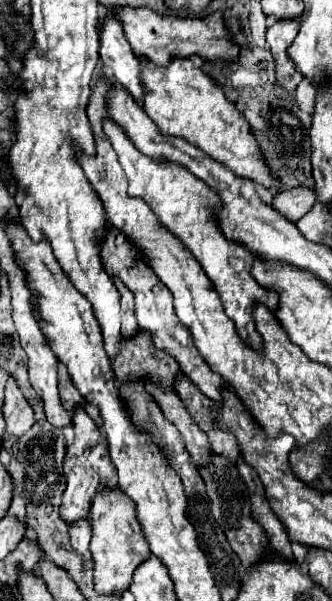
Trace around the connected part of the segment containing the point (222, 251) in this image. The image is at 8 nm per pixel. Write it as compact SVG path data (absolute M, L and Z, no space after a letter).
M105 121L105 133L119 157L123 171L127 173L129 195L141 197L151 207L151 211L159 217L159 221L171 233L175 233L183 241L183 245L191 249L191 253L195 255L195 259L211 279L213 287L221 295L225 313L235 321L237 333L245 339L245 343L249 343L255 349L261 349L261 335L257 333L255 321L251 317L253 303L255 299L259 299L271 311L275 311L273 305L277 303L277 295L273 295L273 291L259 287L259 283L255 283L255 279L251 277L251 263L261 257L247 251L245 247L239 247L239 243L227 243L227 239L219 235L219 227L215 227L215 219L211 219L211 211L207 207L207 203L215 203L215 199L211 199L211 191L207 191L207 187L203 187L199 179L191 179L191 175L187 175L183 167L171 167L169 163L155 163L147 159L127 139L123 129L113 121Z

